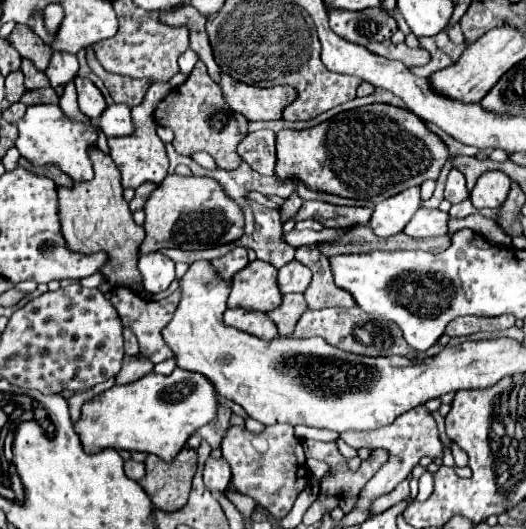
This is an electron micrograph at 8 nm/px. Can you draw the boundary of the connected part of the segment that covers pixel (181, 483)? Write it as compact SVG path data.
M185 446L171 462L157 456L147 456L147 474L139 480L153 506L165 512L175 512L185 506L191 490L191 478L197 468L197 452Z

